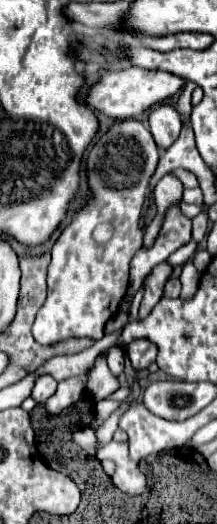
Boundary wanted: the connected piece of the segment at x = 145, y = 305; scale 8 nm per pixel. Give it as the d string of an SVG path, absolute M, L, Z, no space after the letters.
M162 262L158 264L150 276L146 278L146 292L144 292L144 298L142 298L142 304L140 304L140 310L138 310L138 318L146 318L152 308L158 304L158 300L162 298L162 290L164 290L164 284L168 280L168 276L172 274L172 266L168 262Z

